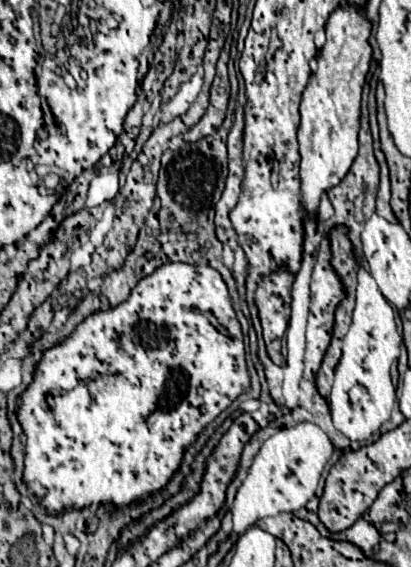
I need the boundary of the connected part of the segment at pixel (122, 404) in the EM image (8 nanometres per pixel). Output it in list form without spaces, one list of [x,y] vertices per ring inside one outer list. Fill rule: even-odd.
[[[188,263],[160,265],[152,275],[138,281],[138,285],[130,293],[130,299],[120,303],[116,309],[92,313],[74,329],[74,333],[64,343],[60,343],[44,353],[44,357],[36,369],[34,383],[20,397],[20,407],[18,407],[18,419],[26,433],[24,481],[26,483],[38,481],[48,489],[48,495],[40,501],[48,509],[48,513],[62,513],[66,507],[82,509],[82,507],[88,507],[94,503],[96,505],[100,505],[100,503],[130,505],[138,499],[144,499],[146,495],[162,489],[170,481],[172,473],[180,467],[182,453],[194,443],[196,435],[212,419],[216,419],[248,387],[250,387],[250,377],[248,377],[248,369],[246,369],[246,361],[244,361],[242,331],[240,331],[240,323],[236,319],[236,313],[232,309],[232,299],[228,295],[226,283],[220,277],[220,273],[208,265],[188,265]]]

